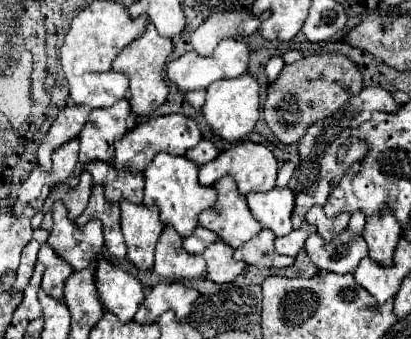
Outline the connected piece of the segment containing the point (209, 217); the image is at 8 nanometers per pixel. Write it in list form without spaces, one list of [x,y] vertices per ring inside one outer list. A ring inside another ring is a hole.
[[[219,179],[213,187],[217,191],[217,201],[199,215],[199,225],[217,233],[231,249],[241,249],[261,231],[261,225],[253,219],[245,197],[239,195],[233,179]]]

